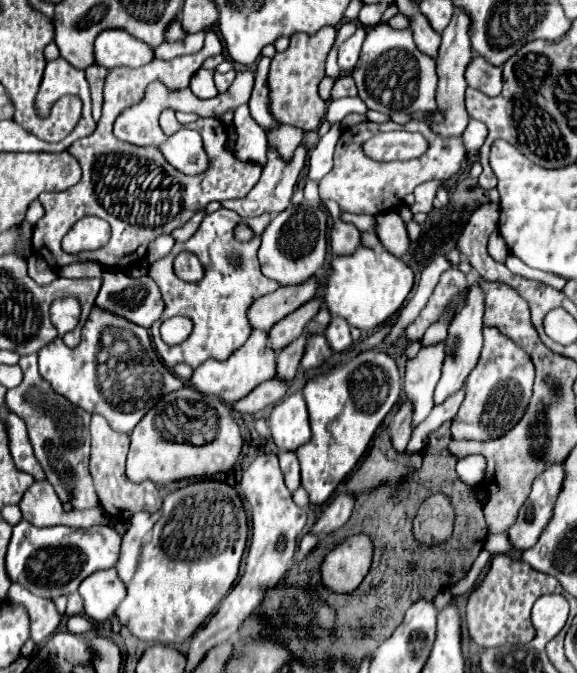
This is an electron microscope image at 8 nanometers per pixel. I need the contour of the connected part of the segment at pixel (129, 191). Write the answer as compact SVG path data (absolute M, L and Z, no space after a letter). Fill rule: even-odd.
M208 29L204 49L196 55L174 57L170 61L154 59L140 68L109 69L104 85L104 109L96 131L90 137L78 139L68 149L74 157L78 157L78 163L82 165L82 179L66 191L40 195L40 203L46 207L46 215L36 223L32 233L32 245L36 255L44 257L54 267L62 267L74 261L96 259L104 267L124 269L146 255L148 243L152 243L160 235L172 233L176 227L182 227L184 223L188 223L188 219L192 219L192 215L196 215L196 211L202 211L208 203L224 199L242 199L244 195L248 195L248 191L260 181L262 167L256 163L244 163L232 151L228 151L228 147L224 145L224 123L220 119L198 119L190 123L190 129L200 131L204 139L204 149L212 159L208 171L196 177L172 171L172 165L160 161L160 151L156 147L154 149L134 147L130 143L118 140L113 134L114 121L120 115L120 111L144 99L144 91L150 83L160 81L170 91L186 89L190 85L192 75L202 67L202 63L208 57L220 53L222 53L220 37L216 35L214 29ZM84 215L98 215L110 223L112 237L108 245L96 251L82 251L74 255L64 253L60 247L62 237Z

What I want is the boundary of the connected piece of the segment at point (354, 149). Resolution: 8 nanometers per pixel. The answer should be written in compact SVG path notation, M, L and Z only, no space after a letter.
M360 123L354 125L350 129L344 129L344 153L338 153L340 157L336 157L334 153L334 167L332 171L320 181L320 199L332 199L340 205L342 211L346 213L358 213L358 215L378 215L384 211L398 211L398 207L404 203L404 197L414 193L414 189L430 179L450 179L454 173L460 171L462 161L466 159L466 147L462 137L454 135L454 137L442 137L436 135L426 123L406 123L406 125L396 125L398 129L406 129L406 131L420 131L430 147L428 151L420 157L420 159L412 159L412 161L390 161L390 163L382 163L382 161L374 161L368 159L364 155L364 141L368 141L372 135L376 135L380 131L380 125L376 123Z

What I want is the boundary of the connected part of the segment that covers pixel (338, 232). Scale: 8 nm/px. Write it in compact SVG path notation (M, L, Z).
M336 221L332 225L330 245L332 245L332 253L334 255L352 255L358 247L362 247L360 231L350 223Z

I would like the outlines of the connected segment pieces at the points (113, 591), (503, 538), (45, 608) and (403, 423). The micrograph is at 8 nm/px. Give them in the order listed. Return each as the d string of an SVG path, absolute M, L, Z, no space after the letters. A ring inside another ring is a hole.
M106 569L84 579L80 583L80 595L84 599L84 613L94 621L106 621L126 597L126 587L116 569Z
M490 533L484 547L486 547L488 551L492 551L494 555L496 555L496 553L510 553L510 551L514 549L512 543L510 543L510 539L508 539L508 533L498 533L498 535Z
M12 583L10 601L14 605L24 605L28 609L32 619L32 641L36 645L42 645L50 635L54 635L64 619L64 615L58 613L52 599L40 599L32 595L26 587L20 587L18 583Z
M404 401L400 411L394 415L390 423L390 433L392 433L392 445L396 451L404 451L410 435L412 435L412 403Z

